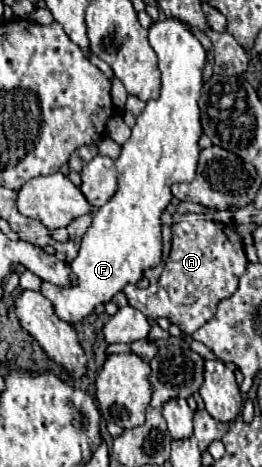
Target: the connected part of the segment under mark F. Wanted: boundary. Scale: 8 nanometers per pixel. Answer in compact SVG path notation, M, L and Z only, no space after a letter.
M177 18L155 22L149 28L149 44L159 58L161 96L159 100L147 102L141 116L137 116L137 124L133 126L131 138L121 146L121 156L115 162L119 174L119 188L115 196L93 214L93 222L81 240L79 256L71 262L71 270L79 282L71 288L59 288L49 282L43 282L41 286L41 294L53 302L55 314L69 324L89 316L97 304L109 302L119 290L123 290L125 284L129 282L137 284L143 278L143 270L157 266L161 262L161 214L173 198L169 188L175 182L191 182L195 178L199 160L197 140L203 134L197 100L203 86L201 72L205 64L205 50L199 44L199 40L185 28L185 22Z

